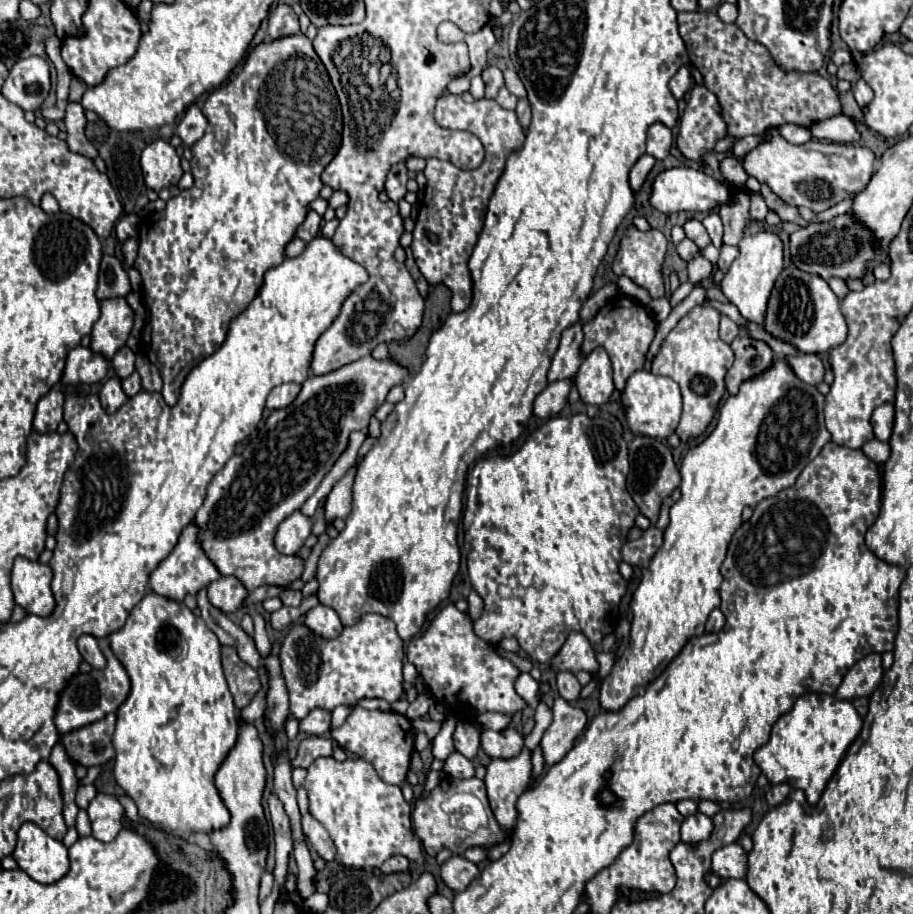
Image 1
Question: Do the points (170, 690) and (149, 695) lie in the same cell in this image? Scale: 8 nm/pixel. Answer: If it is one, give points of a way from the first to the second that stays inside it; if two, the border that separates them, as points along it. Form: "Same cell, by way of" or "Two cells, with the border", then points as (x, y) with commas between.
Same cell, by way of (158, 696)

